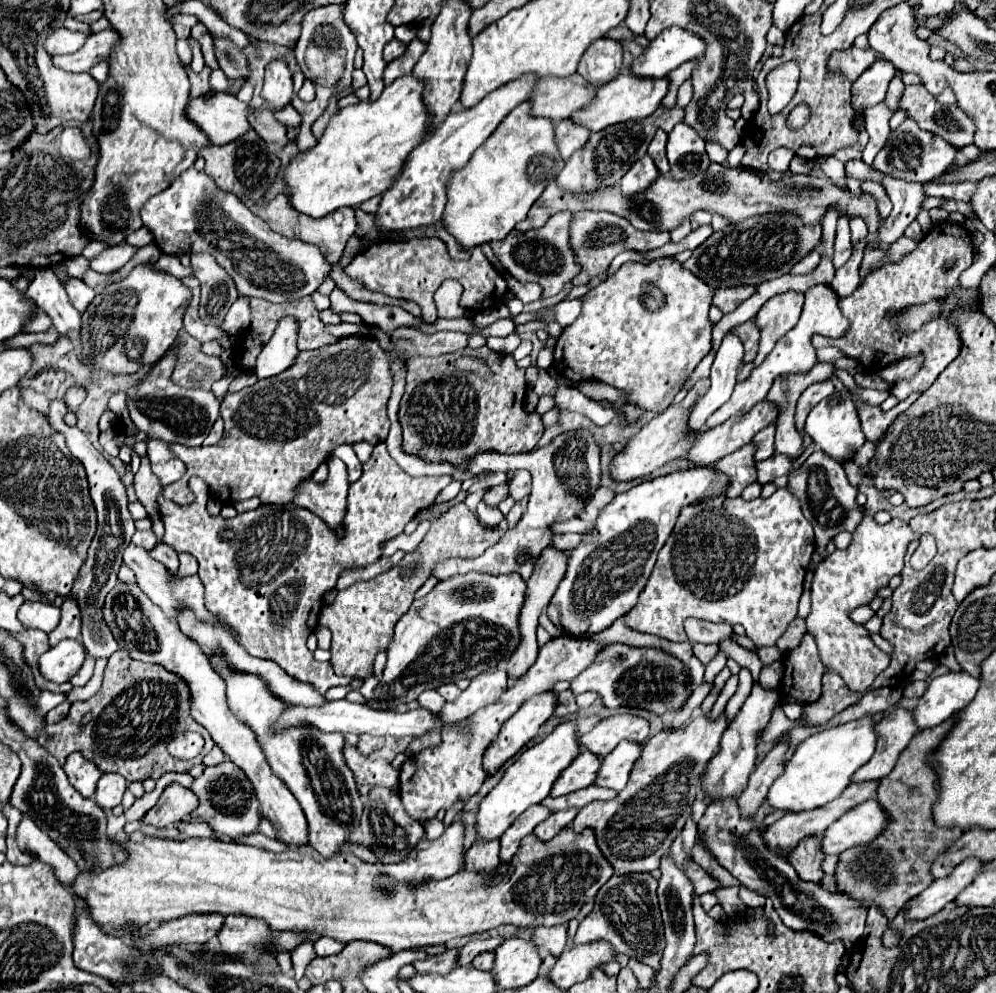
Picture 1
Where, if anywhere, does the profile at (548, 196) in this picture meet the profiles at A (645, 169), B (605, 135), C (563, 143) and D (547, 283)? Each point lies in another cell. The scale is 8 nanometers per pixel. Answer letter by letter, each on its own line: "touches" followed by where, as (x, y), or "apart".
A: touches (639, 191)
B: touches (583, 193)
C: apart
D: touches (545, 223)

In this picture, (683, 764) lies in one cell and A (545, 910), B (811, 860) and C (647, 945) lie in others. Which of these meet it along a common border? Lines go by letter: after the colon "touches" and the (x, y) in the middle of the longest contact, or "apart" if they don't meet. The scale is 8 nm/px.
A: touches (597, 845)
B: apart
C: touches (631, 873)

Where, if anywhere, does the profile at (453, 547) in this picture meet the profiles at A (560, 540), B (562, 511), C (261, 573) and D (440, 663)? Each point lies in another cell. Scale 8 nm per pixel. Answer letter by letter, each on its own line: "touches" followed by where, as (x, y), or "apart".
A: apart
B: touches (466, 558)
C: touches (337, 673)
D: touches (396, 623)

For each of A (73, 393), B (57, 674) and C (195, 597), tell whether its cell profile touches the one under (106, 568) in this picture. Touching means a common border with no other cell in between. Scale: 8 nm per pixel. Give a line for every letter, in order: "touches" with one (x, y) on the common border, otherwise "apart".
A: touches (66, 404)
B: touches (82, 646)
C: touches (123, 551)

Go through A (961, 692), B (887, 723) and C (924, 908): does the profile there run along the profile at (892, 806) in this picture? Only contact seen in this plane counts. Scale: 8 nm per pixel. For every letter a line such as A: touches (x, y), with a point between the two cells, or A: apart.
A: touches (938, 724)
B: touches (898, 757)
C: touches (919, 893)

